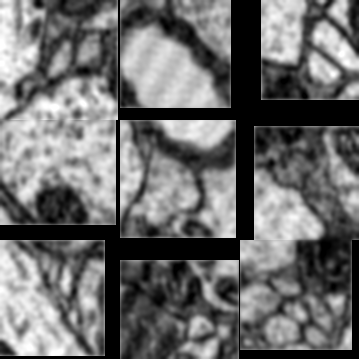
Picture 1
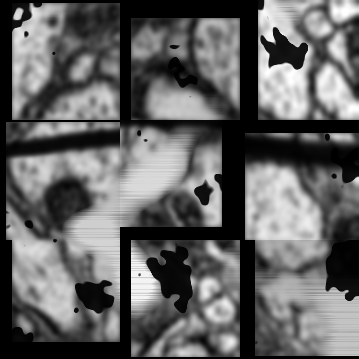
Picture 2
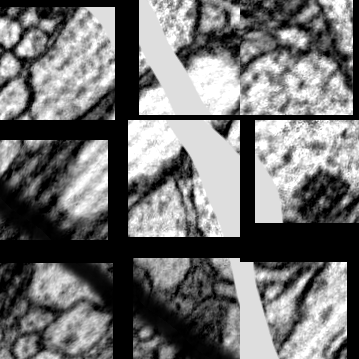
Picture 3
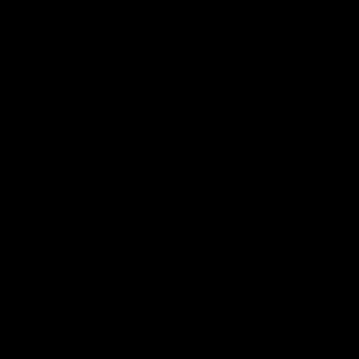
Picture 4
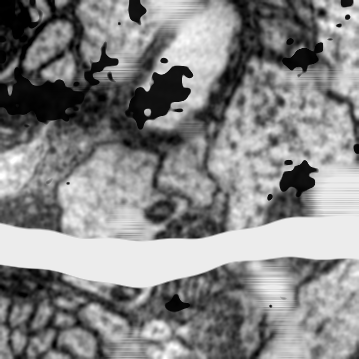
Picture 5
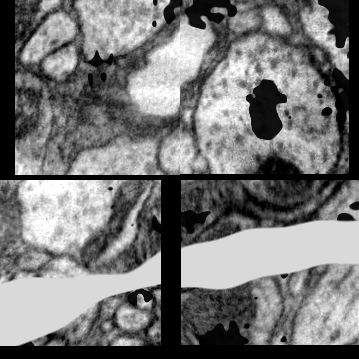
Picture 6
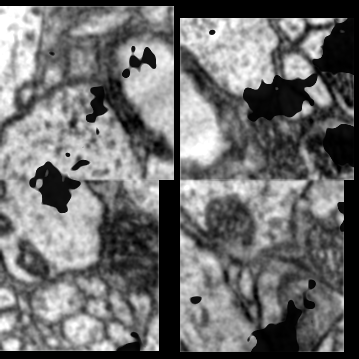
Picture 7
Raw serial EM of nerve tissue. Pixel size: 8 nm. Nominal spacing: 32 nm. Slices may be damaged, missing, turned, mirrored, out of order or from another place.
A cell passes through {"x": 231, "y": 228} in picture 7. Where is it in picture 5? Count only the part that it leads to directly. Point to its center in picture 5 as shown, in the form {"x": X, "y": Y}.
{"x": 288, "y": 155}

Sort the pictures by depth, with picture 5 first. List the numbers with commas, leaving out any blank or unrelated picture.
5, 7, 1, 6, 2, 3

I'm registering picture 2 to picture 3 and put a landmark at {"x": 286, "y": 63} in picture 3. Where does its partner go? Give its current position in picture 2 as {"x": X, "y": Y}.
{"x": 90, "y": 91}

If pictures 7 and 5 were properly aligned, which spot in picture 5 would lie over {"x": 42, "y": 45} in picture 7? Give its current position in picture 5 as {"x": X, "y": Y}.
{"x": 309, "y": 20}

